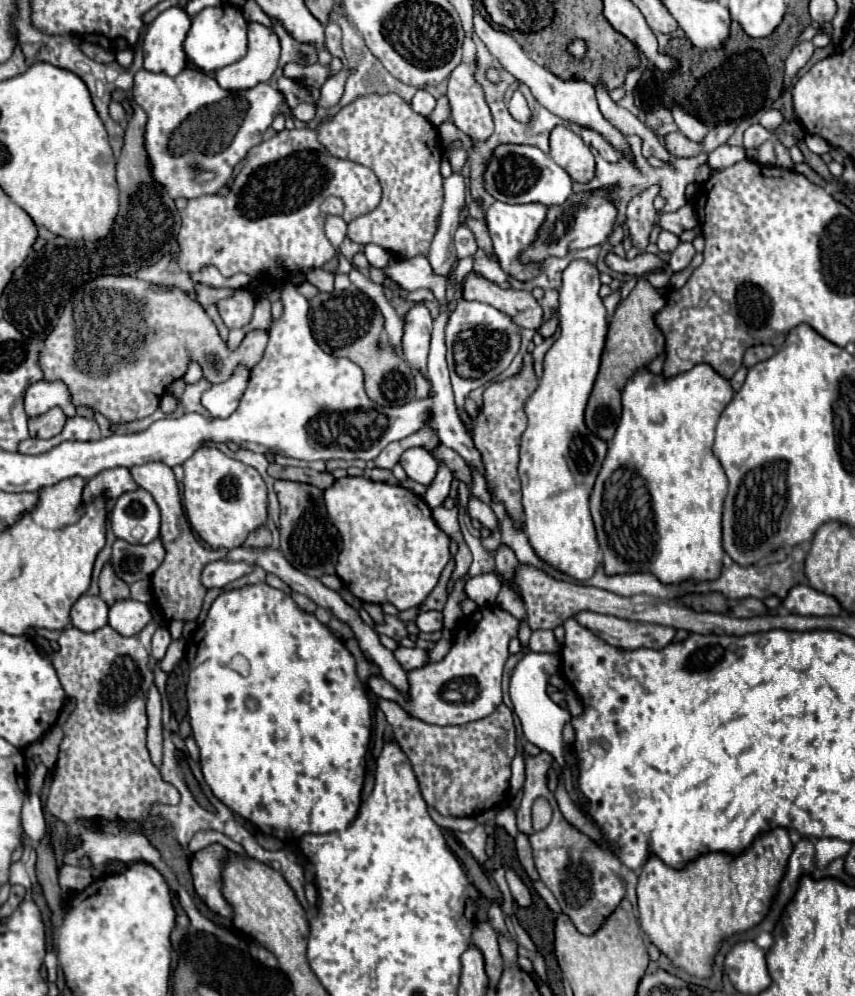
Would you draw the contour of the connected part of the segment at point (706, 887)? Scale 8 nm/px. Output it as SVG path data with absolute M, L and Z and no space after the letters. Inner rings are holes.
M778 827L756 839L752 847L738 857L730 857L724 853L708 853L680 871L664 865L656 857L650 857L648 863L642 867L636 887L640 927L644 935L652 945L658 947L660 953L664 953L670 959L674 967L684 969L692 977L700 979L712 977L714 955L718 953L724 939L734 933L750 931L768 915L772 899L778 893L778 885L786 875L790 853L792 853L792 841L788 839L788 831Z

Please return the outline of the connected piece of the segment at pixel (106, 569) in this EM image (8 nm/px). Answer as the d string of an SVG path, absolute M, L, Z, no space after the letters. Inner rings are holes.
M110 561L102 567L98 585L100 585L100 597L102 597L108 605L112 605L114 601L120 601L120 599L130 599L130 589L128 589L128 585L126 585L120 577L116 577Z

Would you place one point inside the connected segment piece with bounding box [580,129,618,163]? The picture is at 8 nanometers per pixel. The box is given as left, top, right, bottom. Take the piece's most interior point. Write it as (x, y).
(593, 139)

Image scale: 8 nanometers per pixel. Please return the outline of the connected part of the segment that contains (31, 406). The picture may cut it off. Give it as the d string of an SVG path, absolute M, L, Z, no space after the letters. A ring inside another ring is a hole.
M38 381L30 385L26 391L24 405L26 405L28 417L44 414L51 407L60 407L68 417L76 413L70 391L62 381Z

